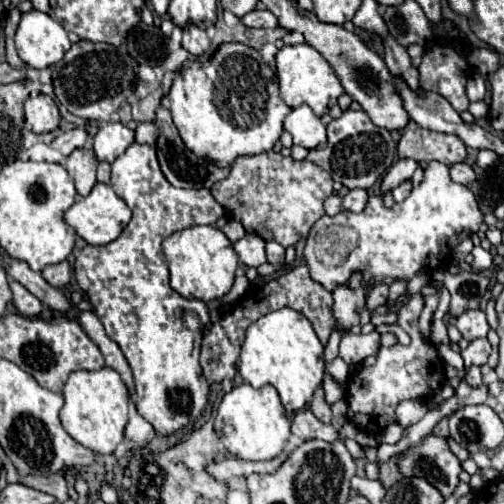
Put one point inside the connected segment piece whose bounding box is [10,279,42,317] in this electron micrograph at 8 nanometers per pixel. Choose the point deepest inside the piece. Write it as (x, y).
(27, 304)

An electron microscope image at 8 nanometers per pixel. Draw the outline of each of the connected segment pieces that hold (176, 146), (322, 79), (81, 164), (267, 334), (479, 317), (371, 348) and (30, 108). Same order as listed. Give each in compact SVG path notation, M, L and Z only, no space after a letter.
M162 105L156 113L156 121L154 121L160 129L160 141L156 141L156 147L158 147L158 163L160 163L160 169L164 173L164 177L174 185L174 187L182 187L182 189L210 189L216 181L228 177L230 169L222 169L222 167L216 167L214 163L210 163L208 159L202 159L202 157L196 157L186 145L184 141L180 139L176 127L174 127L174 121L170 117L170 111Z
M284 45L276 53L276 77L280 85L280 97L288 107L298 107L298 105L310 105L310 109L322 117L330 107L338 103L338 97L344 93L340 79L328 65L328 61L310 45Z
M82 147L82 149L74 149L74 153L68 155L66 169L76 181L78 195L86 197L96 185L96 167L98 167L98 159L92 149Z
M284 307L260 317L248 327L238 371L242 379L252 387L262 387L268 383L274 385L282 399L282 405L290 413L296 413L312 401L314 391L322 383L324 347L318 341L310 321L302 313Z
M474 309L474 311L466 311L456 319L456 327L462 333L464 339L474 341L478 337L486 337L488 333L488 321L482 309Z
M372 331L368 335L350 333L350 335L344 335L340 341L340 357L348 365L362 363L366 357L378 353L378 349L380 349L380 333L378 331Z
M42 93L36 97L28 97L24 109L26 109L26 123L24 123L26 129L34 133L50 133L58 129L60 111L52 97Z

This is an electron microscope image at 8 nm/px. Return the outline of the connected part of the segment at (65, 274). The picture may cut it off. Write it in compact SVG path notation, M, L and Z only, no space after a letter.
M62 261L56 265L48 265L46 269L42 269L42 275L52 287L64 287L70 281L70 263Z

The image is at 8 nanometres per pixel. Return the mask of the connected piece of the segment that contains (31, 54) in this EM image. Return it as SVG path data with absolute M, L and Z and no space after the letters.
M36 9L22 13L14 41L20 59L34 69L58 63L70 49L66 29L52 15Z

